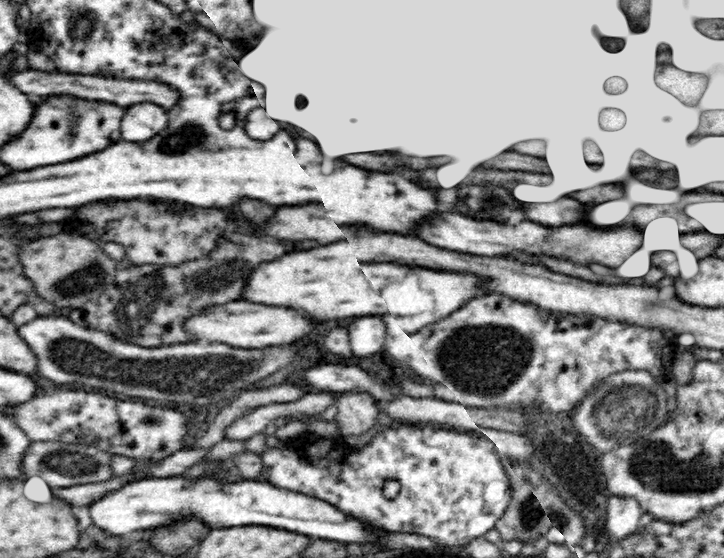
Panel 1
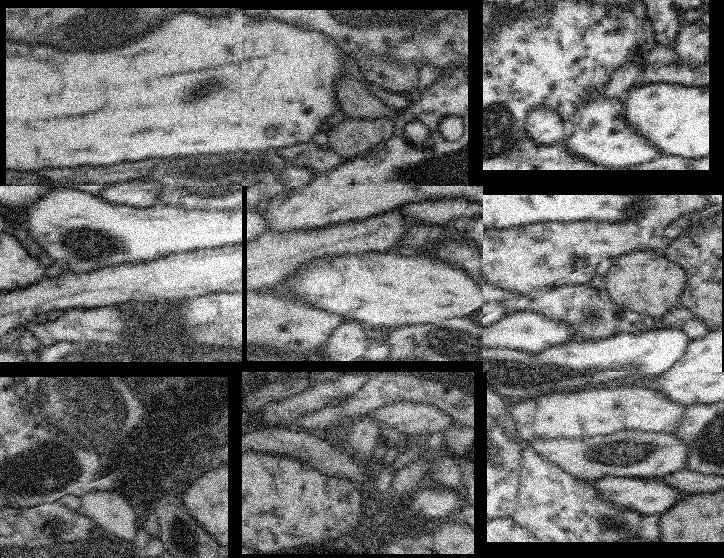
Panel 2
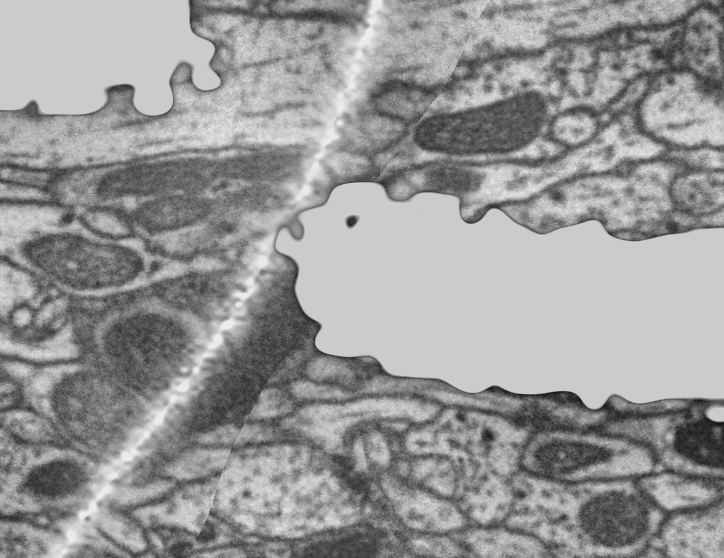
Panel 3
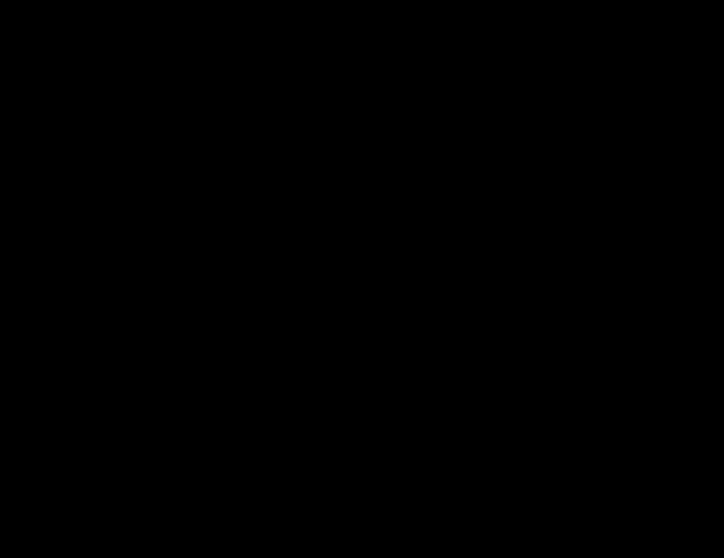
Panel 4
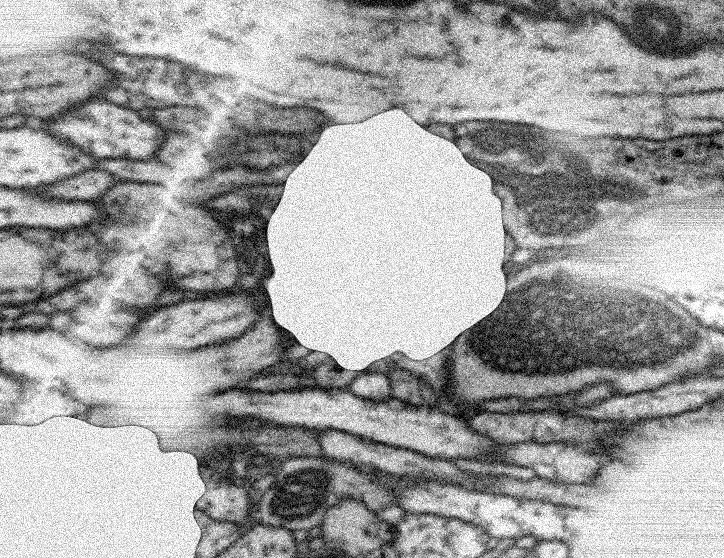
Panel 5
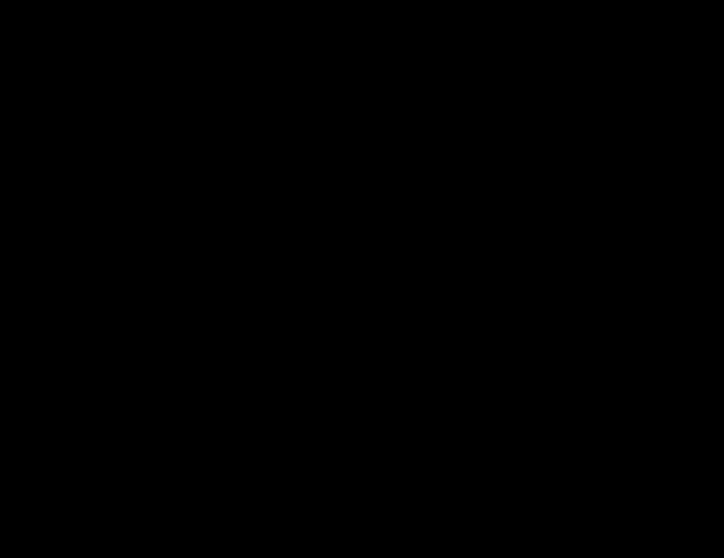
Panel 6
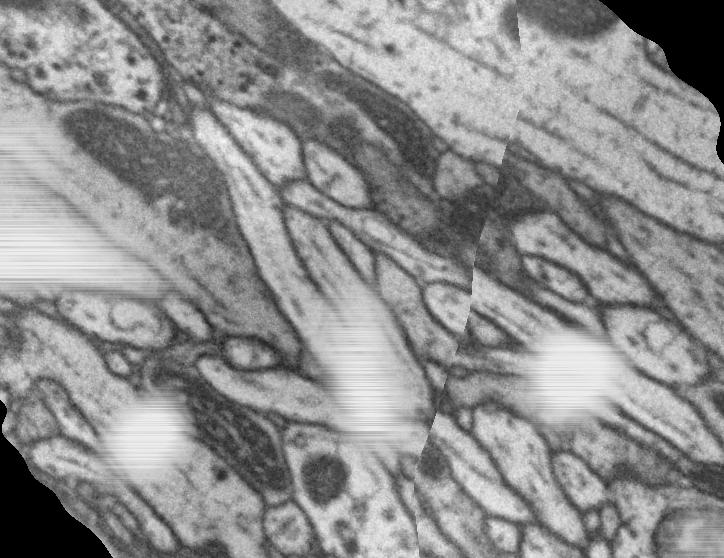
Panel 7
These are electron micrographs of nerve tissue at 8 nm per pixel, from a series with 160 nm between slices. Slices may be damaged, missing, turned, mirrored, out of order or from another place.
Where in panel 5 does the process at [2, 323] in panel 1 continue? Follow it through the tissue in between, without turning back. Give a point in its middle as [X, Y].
[97, 377]

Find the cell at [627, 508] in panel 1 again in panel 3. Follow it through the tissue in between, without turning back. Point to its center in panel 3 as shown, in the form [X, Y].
[117, 523]

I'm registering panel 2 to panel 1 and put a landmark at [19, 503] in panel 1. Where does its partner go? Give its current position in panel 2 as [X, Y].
[711, 492]

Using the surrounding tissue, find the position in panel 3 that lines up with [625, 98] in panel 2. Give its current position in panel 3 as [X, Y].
[663, 91]

